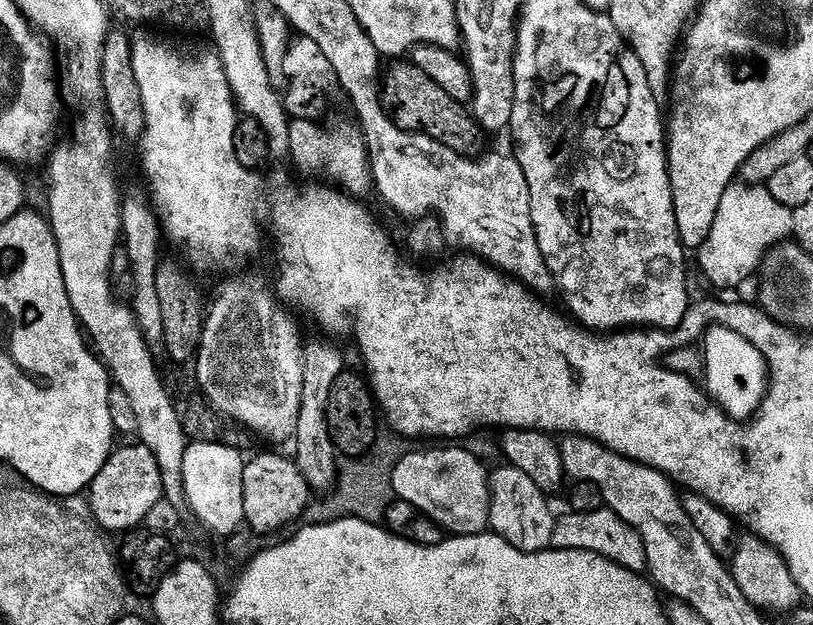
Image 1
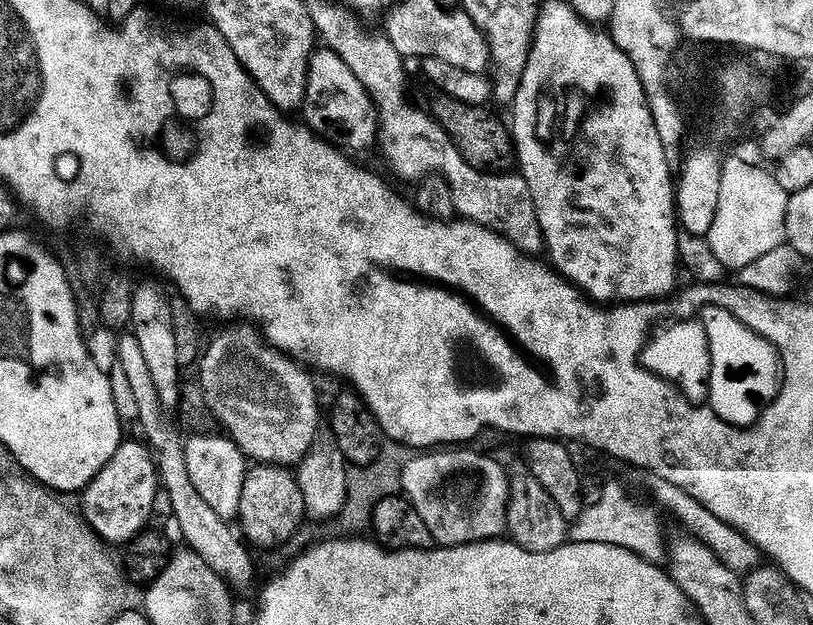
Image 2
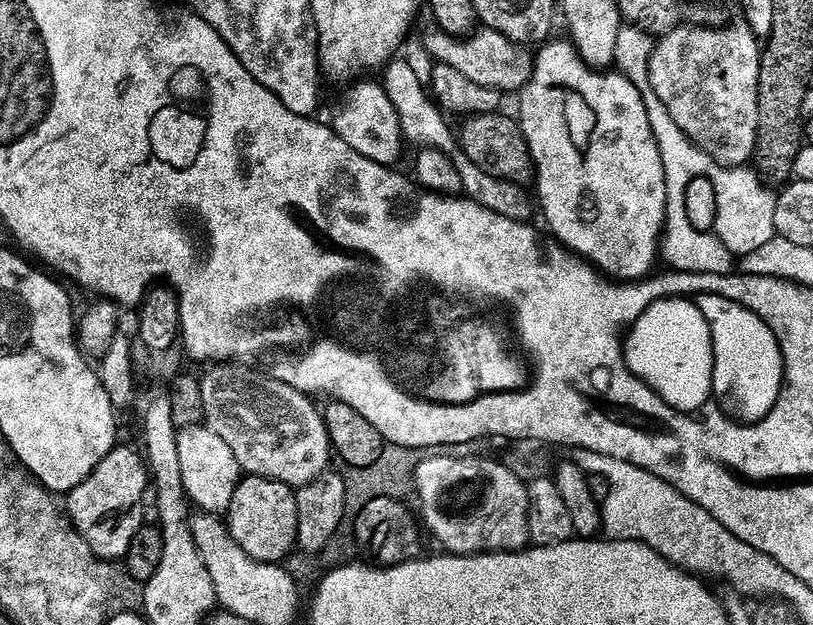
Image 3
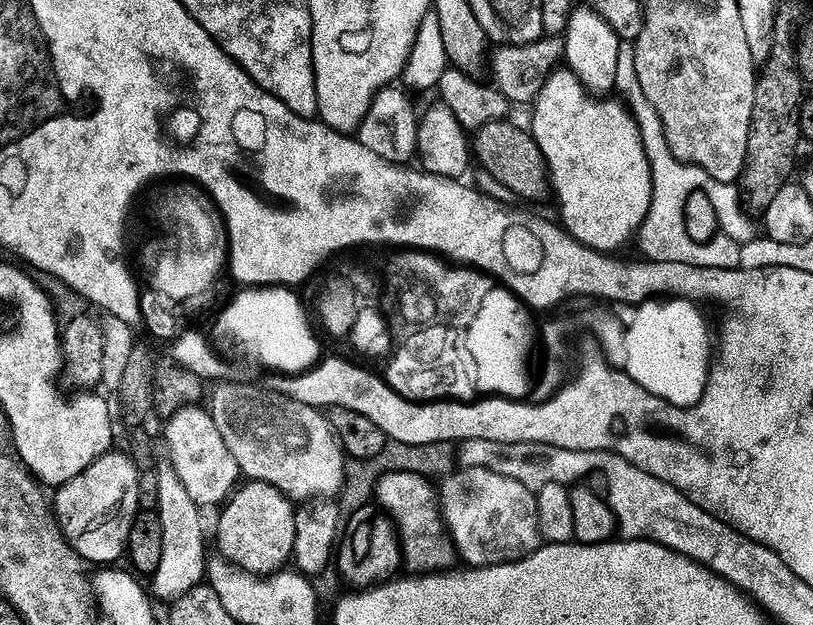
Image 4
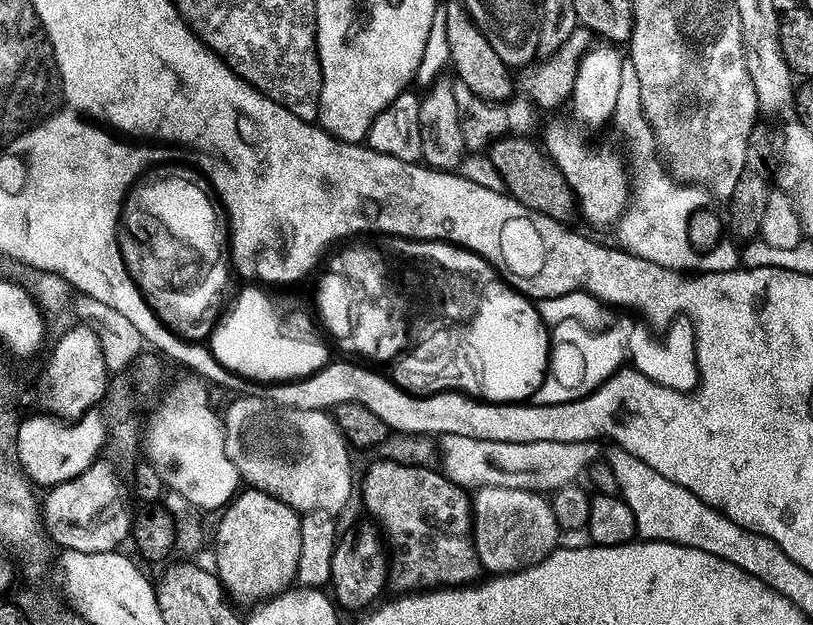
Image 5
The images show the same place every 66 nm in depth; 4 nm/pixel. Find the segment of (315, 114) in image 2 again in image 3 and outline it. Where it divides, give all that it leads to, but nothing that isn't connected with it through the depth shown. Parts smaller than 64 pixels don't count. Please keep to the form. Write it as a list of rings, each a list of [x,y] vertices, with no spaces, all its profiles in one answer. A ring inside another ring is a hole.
[[[368,80],[348,92],[348,101],[333,114],[330,126],[346,142],[346,146],[354,146],[358,154],[370,158],[379,164],[395,165],[400,151],[406,148],[401,137],[399,116],[395,112],[394,103],[387,97],[387,92],[381,83]]]

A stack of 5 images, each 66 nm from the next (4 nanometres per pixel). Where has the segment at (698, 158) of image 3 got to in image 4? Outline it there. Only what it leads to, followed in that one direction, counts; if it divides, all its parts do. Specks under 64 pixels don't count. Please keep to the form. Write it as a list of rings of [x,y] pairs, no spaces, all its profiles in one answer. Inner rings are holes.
[[[621,43],[618,50],[618,70],[616,71],[616,87],[619,99],[632,111],[638,132],[642,134],[646,156],[652,171],[652,202],[650,210],[638,233],[638,244],[643,259],[658,262],[686,262],[690,266],[710,266],[711,268],[739,268],[739,250],[741,243],[723,234],[717,234],[706,242],[694,242],[690,234],[686,234],[686,202],[692,193],[692,184],[696,180],[704,180],[706,170],[702,166],[687,164],[670,150],[670,142],[666,140],[666,130],[658,110],[654,110],[650,98],[642,91],[642,82],[638,82],[638,66],[636,65],[636,49],[631,43]]]

